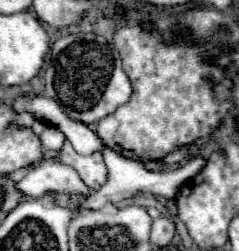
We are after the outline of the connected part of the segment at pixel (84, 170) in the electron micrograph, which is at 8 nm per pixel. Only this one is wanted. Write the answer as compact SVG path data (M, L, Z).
M65 140L63 148L59 150L59 160L71 168L75 168L81 176L81 180L91 188L91 190L99 190L105 182L107 182L107 168L103 162L101 152L89 154L89 156L81 156L73 150L73 146L69 144L69 140Z

